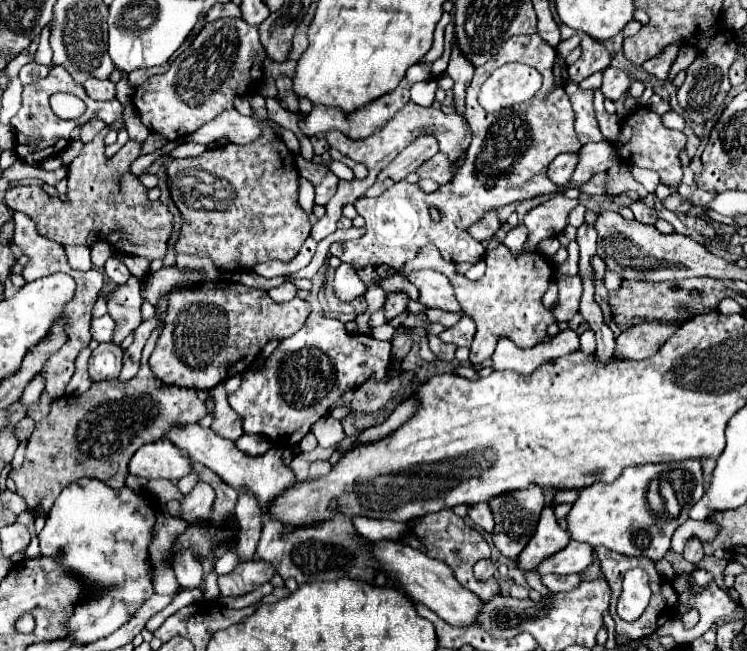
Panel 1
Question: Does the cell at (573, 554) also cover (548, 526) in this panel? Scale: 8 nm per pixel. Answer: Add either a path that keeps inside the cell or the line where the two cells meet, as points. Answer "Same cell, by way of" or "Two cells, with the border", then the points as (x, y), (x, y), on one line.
Two cells, with the border (536, 571), (543, 560), (563, 550), (572, 539)

